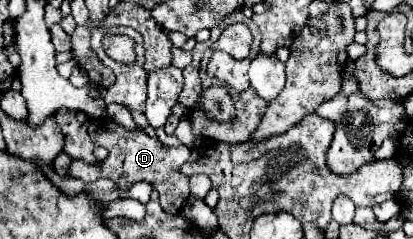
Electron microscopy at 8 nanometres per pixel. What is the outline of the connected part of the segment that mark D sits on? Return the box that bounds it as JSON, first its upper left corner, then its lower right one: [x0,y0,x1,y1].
[68,120,190,214]

